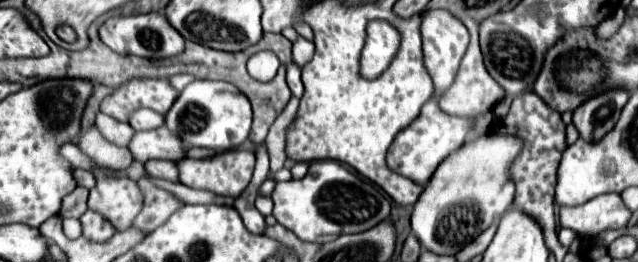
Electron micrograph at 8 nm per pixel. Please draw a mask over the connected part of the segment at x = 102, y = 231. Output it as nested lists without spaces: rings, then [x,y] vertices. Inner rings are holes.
[[[90,209],[80,217],[80,223],[82,223],[82,235],[92,243],[104,243],[116,233],[116,229],[104,217],[100,217]]]

